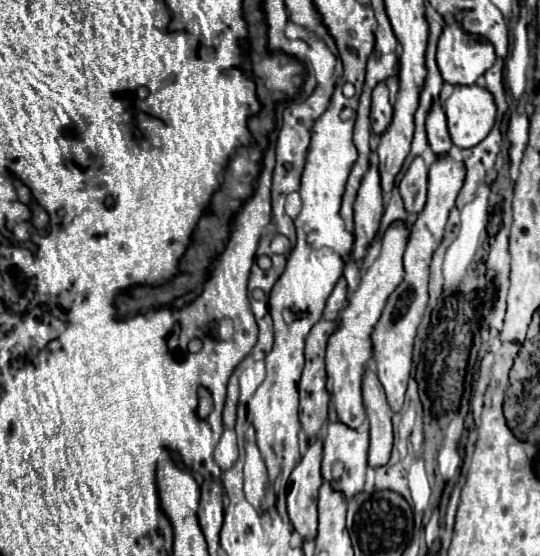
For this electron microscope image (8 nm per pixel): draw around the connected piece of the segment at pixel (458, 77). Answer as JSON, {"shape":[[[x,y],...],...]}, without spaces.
{"shape":[[[445,25],[437,45],[437,67],[445,83],[475,85],[493,63],[495,49],[491,43],[463,33],[461,25]]]}

